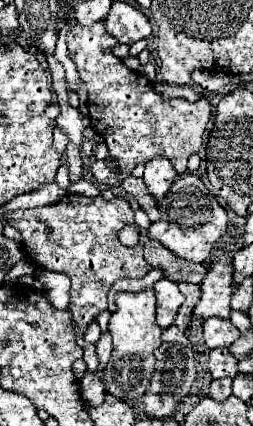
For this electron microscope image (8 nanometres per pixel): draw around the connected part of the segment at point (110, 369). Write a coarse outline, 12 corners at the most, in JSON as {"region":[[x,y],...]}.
{"region":[[117,293],[107,393],[131,403],[149,387],[161,329],[155,293]]}

